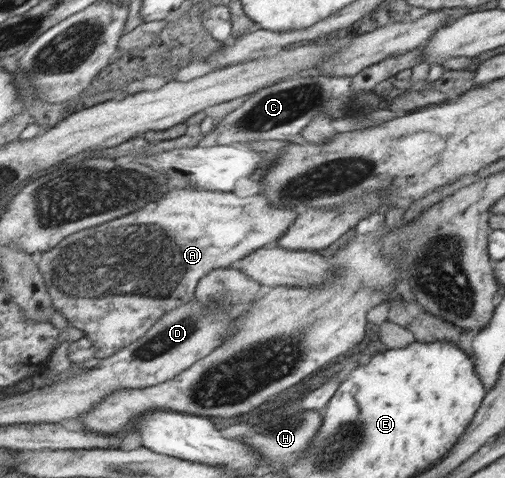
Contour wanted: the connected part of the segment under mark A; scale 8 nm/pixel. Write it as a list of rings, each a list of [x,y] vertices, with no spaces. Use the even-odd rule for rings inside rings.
[[[175,187],[157,197],[153,202],[139,207],[131,215],[122,216],[120,219],[102,224],[100,227],[85,229],[64,238],[56,248],[42,254],[42,259],[38,266],[41,273],[45,275],[44,280],[49,294],[53,297],[56,311],[61,312],[73,327],[83,330],[96,344],[98,348],[97,358],[105,359],[117,354],[122,348],[133,344],[134,340],[142,337],[169,310],[173,311],[173,308],[177,308],[192,299],[195,294],[196,284],[208,275],[210,271],[229,267],[233,262],[241,261],[245,256],[252,255],[257,249],[277,242],[287,232],[287,228],[293,224],[296,215],[297,212],[293,208],[276,208],[275,204],[269,204],[268,197],[262,193],[241,198],[228,190],[225,192],[213,192]]]

